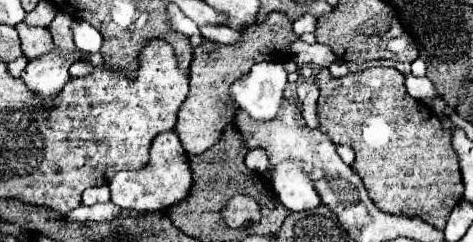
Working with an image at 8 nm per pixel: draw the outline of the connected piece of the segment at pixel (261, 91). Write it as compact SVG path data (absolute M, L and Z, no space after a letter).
M262 61L250 69L248 75L232 83L230 93L240 109L252 119L274 119L284 99L286 71L278 61Z

